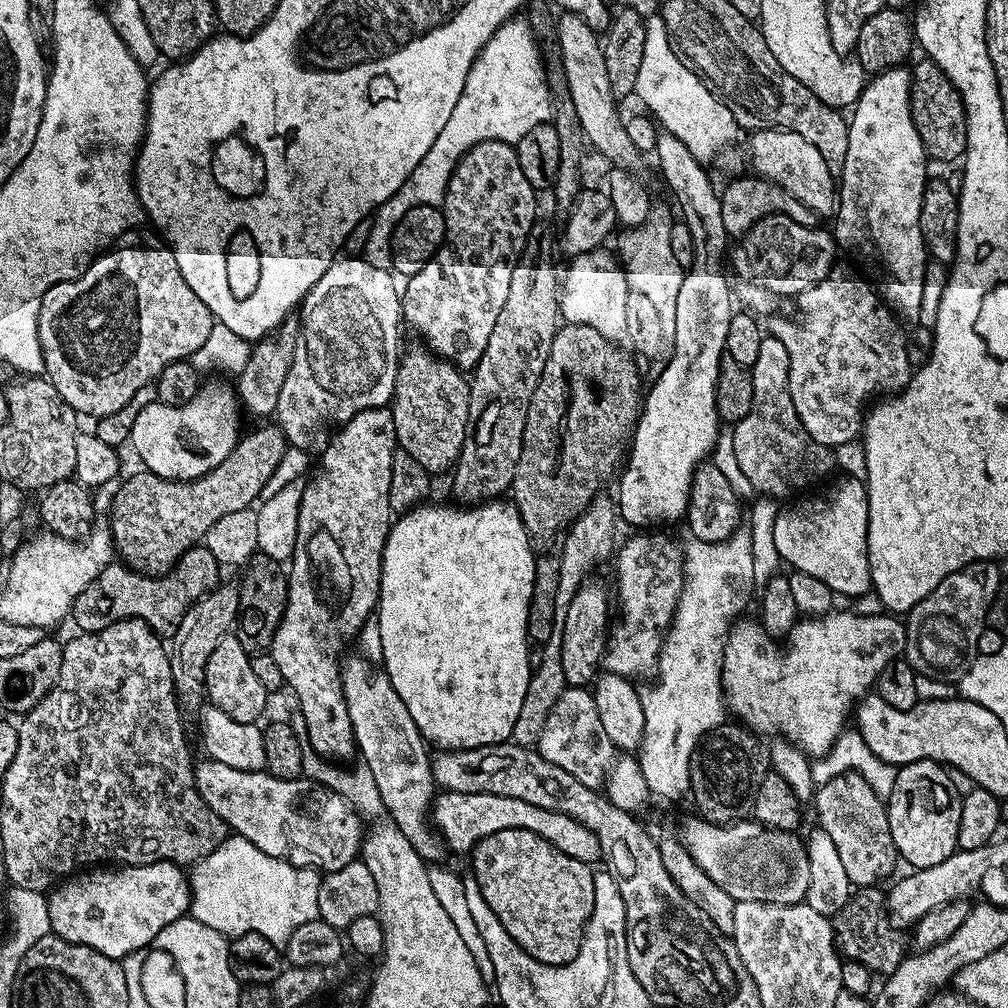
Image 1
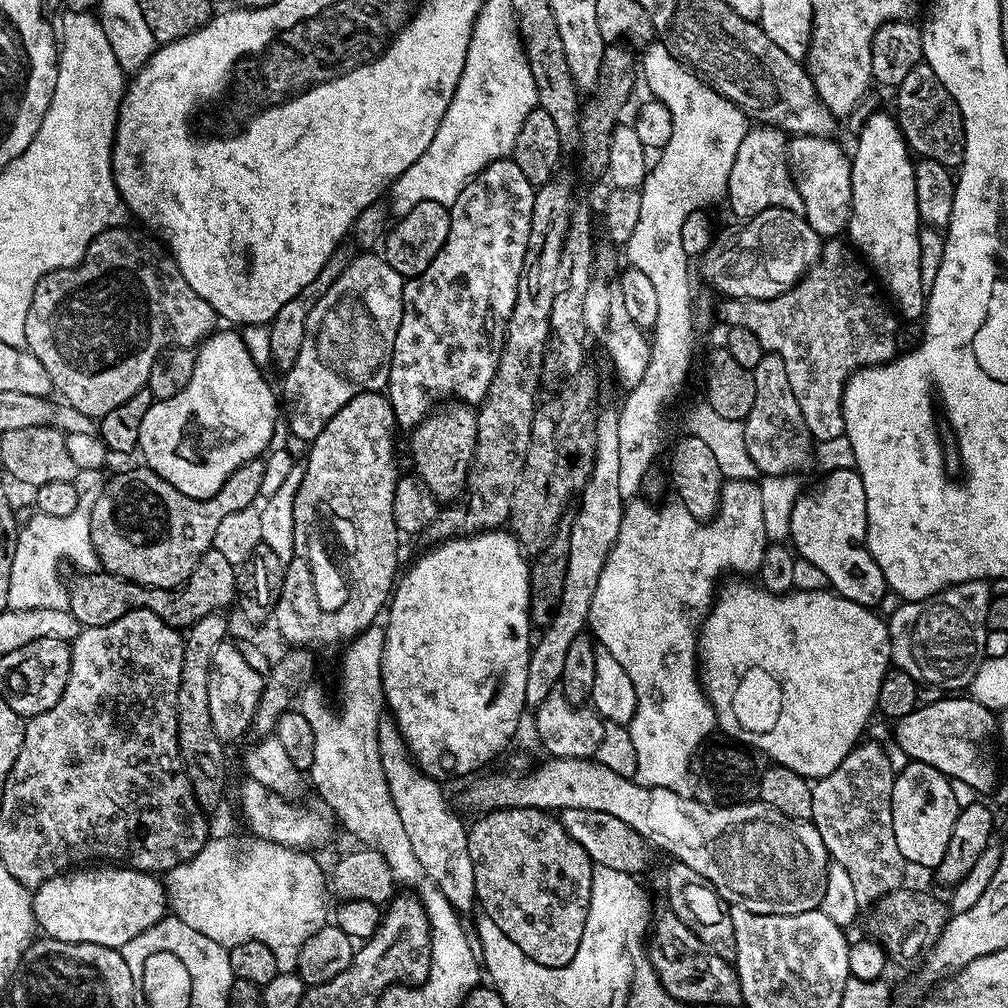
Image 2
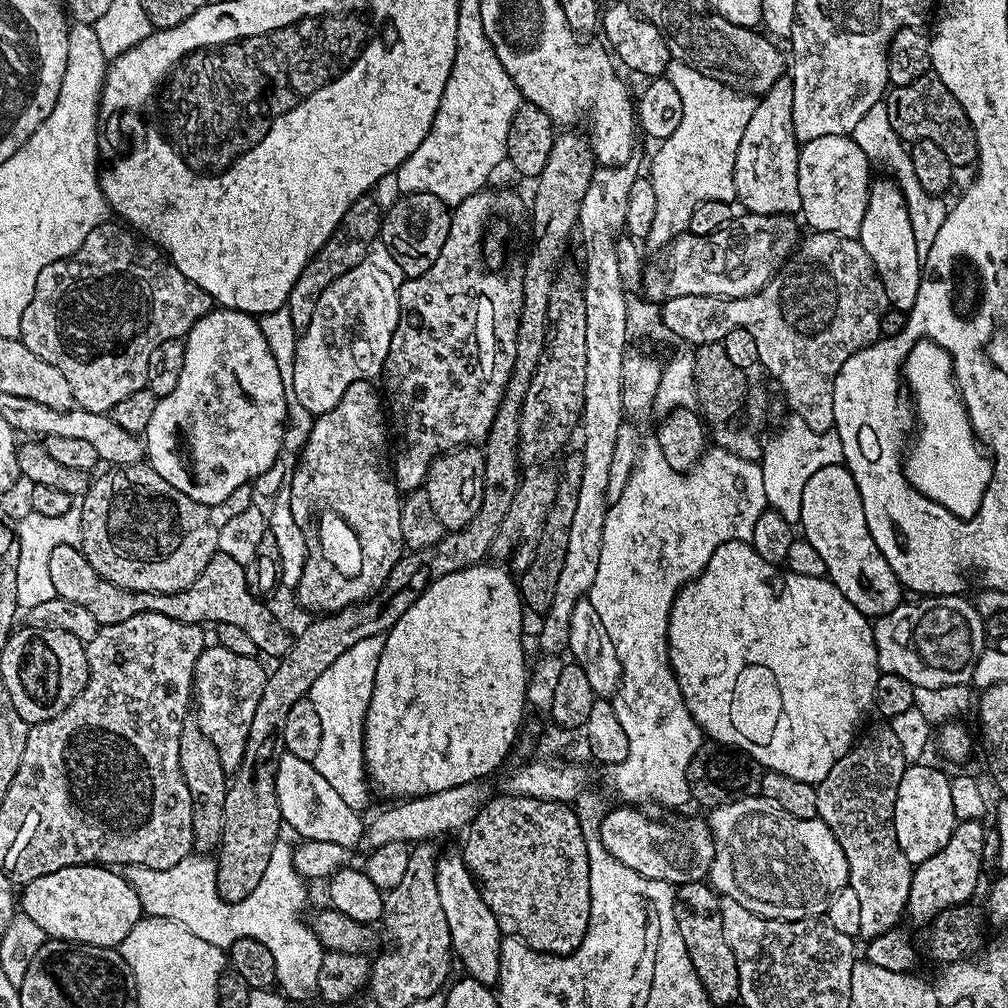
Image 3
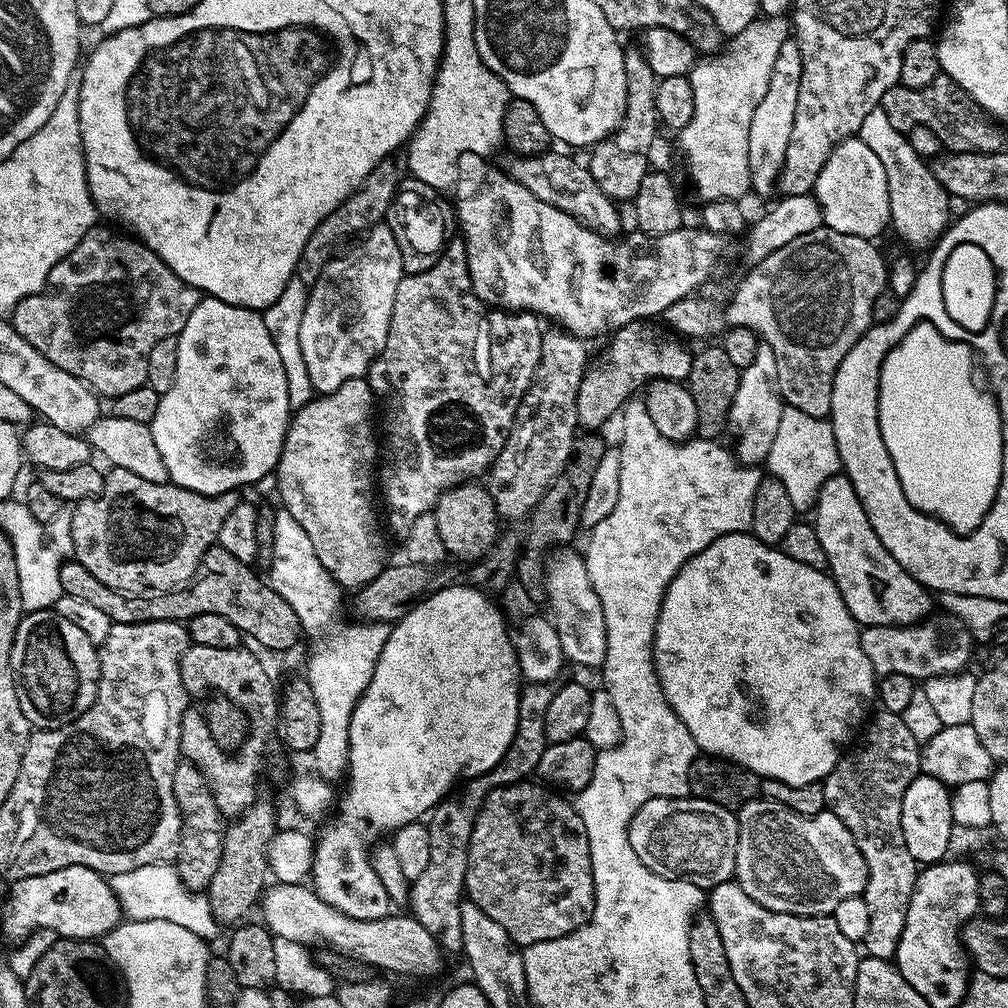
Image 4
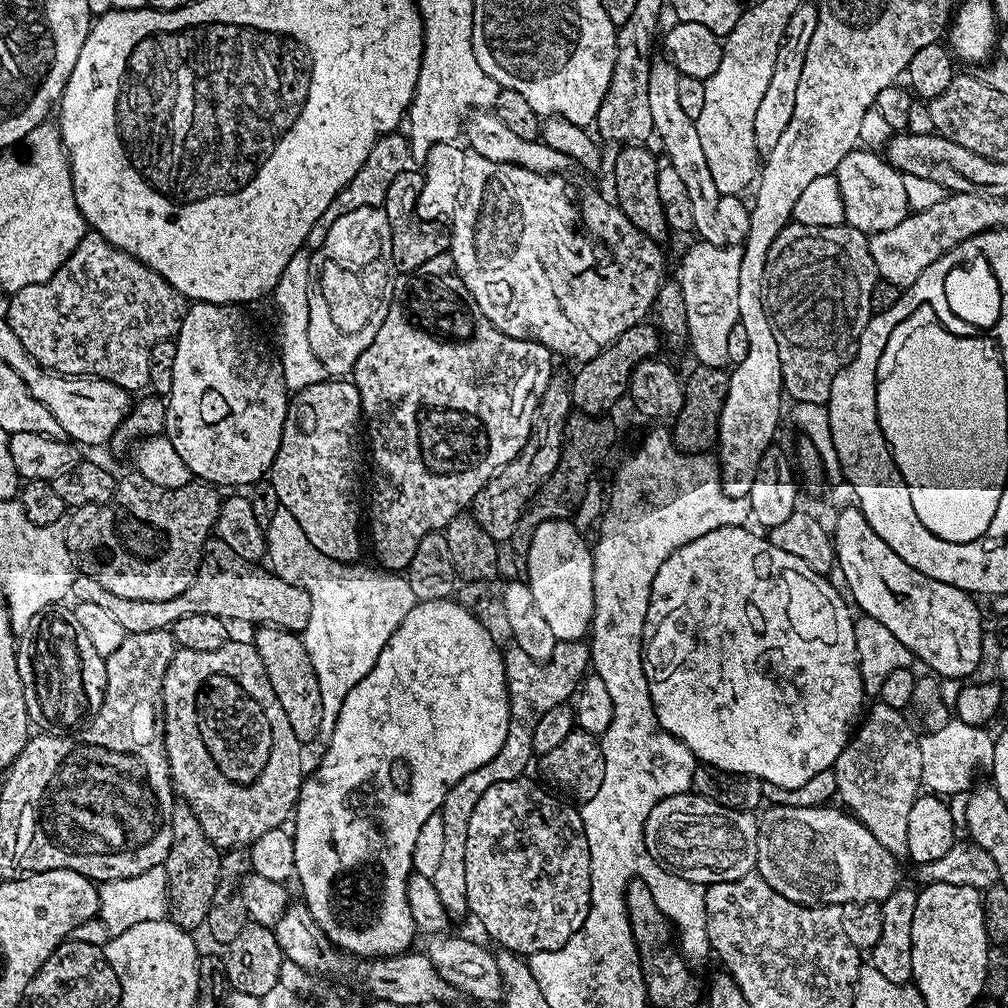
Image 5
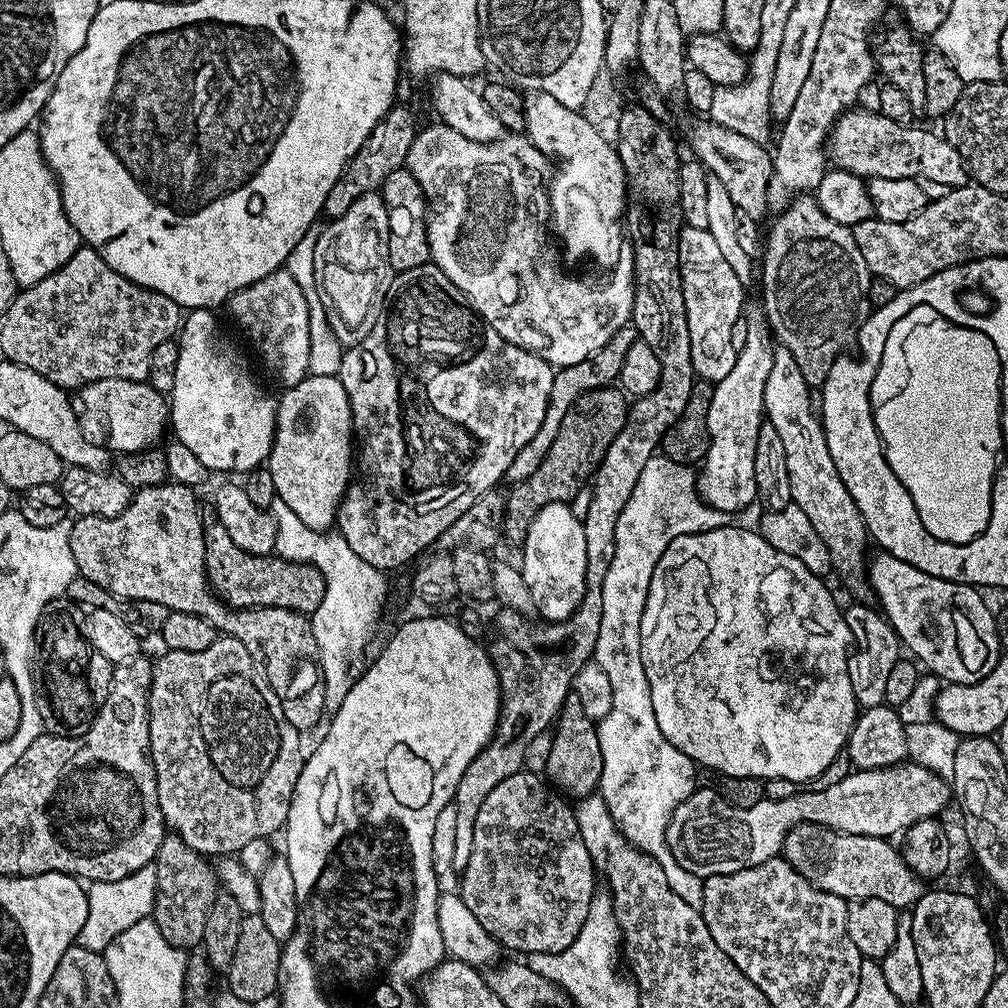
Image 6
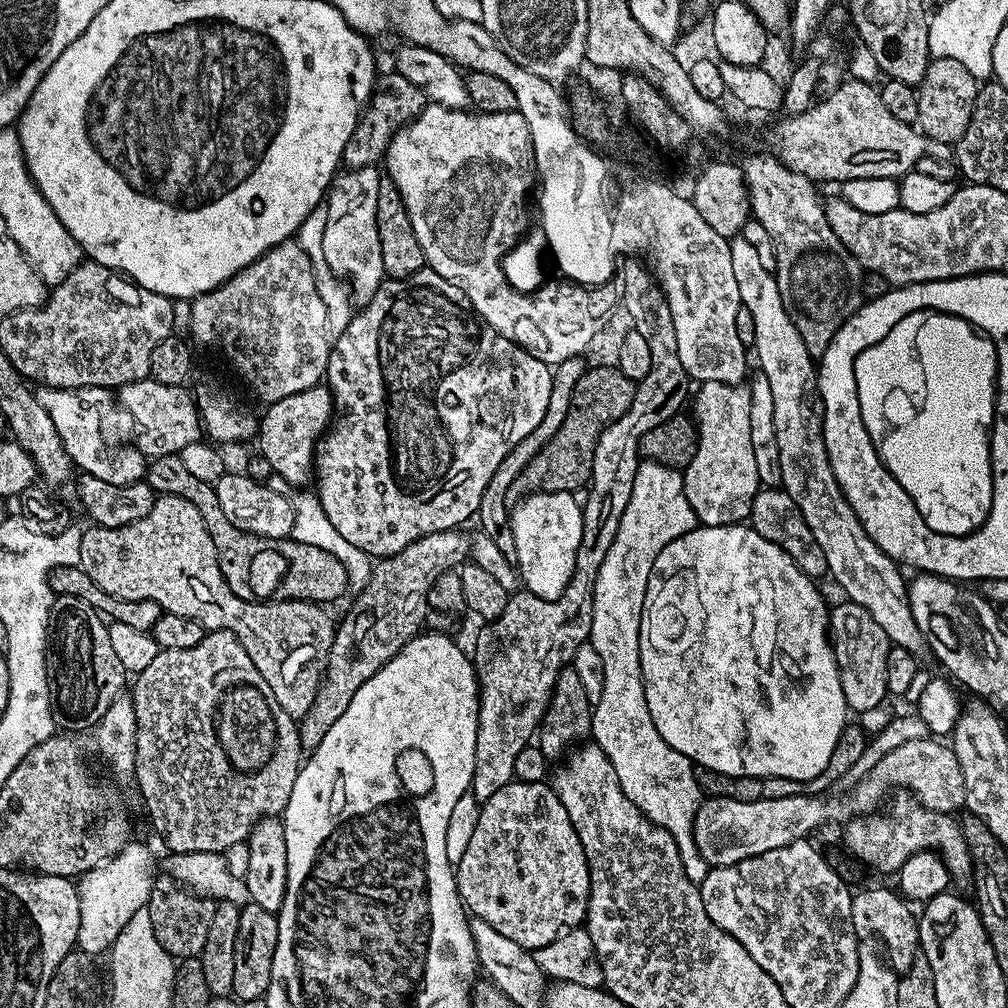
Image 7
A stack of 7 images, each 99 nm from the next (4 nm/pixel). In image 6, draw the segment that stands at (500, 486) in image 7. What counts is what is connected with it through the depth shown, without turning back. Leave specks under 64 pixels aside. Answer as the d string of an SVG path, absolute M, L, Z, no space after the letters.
M629 324L612 335L606 346L601 351L595 352L589 360L583 360L571 366L562 367L553 373L550 394L547 396L546 414L543 415L542 424L538 428L537 433L534 434L530 442L526 442L526 445L522 446L518 454L515 455L513 462L507 467L505 481L509 485L525 481L526 478L538 470L538 466L542 464L547 451L550 450L551 443L554 442L555 435L558 434L562 418L565 417L570 406L582 393L586 393L590 389L609 387L619 379L622 361L627 351L630 350L630 346L637 339L635 328Z

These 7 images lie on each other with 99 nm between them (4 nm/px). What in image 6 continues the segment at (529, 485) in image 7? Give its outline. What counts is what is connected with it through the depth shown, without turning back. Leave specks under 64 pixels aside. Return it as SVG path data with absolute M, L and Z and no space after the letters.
M616 386L590 389L574 401L562 418L558 434L538 470L525 481L507 489L502 533L505 541L523 546L530 530L530 522L534 522L542 506L569 503L576 497L578 490L582 490L595 477L600 459L606 454L606 450L610 450L610 442L614 442L618 430L622 430L626 422L629 407L629 397Z

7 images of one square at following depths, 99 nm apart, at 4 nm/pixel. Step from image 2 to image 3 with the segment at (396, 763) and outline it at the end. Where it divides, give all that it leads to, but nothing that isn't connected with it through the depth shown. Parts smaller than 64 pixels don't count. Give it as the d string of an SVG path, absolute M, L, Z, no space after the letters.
M441 855L436 861L438 902L446 914L446 926L450 926L450 938L455 959L465 968L469 977L482 984L495 985L500 979L500 941L502 933L490 906L482 898L476 879L466 866L463 855Z

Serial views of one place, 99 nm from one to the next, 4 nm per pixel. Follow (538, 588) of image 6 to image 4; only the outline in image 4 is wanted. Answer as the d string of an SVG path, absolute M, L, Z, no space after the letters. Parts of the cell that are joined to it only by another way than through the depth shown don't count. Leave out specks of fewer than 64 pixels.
M561 546L547 557L546 604L552 607L550 619L558 630L558 642L562 642L565 661L569 665L599 669L606 658L606 618L602 614L602 602L598 602L598 594L594 594L590 574L586 574L583 555L574 549Z

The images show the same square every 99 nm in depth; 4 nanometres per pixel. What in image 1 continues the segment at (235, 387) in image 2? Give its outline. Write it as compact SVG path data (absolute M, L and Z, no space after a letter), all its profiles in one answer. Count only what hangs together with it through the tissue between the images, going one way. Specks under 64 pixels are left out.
M231 383L208 384L190 402L170 406L159 402L146 406L134 421L130 447L140 455L145 469L167 480L197 480L214 466L226 462L242 439L242 405Z

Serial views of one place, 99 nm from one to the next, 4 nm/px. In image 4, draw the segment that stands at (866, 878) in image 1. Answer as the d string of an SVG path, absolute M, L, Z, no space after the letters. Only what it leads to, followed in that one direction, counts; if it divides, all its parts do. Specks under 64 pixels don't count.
M883 710L877 713L863 729L864 737L862 732L822 783L827 811L842 818L846 830L854 836L862 858L866 858L868 881L862 895L870 926L862 941L863 951L879 960L891 961L906 926L906 910L910 910L910 898L918 875L918 861L910 858L906 838L902 838L902 798L906 786L921 775L922 744L910 734L901 713Z

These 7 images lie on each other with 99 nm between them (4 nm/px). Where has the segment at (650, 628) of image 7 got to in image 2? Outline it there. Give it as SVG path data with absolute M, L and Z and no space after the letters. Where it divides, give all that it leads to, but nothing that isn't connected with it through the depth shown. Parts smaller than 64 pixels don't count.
M736 578L733 584L728 584L719 589L718 595L712 601L712 609L708 611L707 616L704 617L702 623L698 628L698 679L700 682L700 687L704 690L704 695L707 696L710 703L712 703L712 709L716 715L716 723L718 725L719 731L725 737L731 738L735 743L745 747L755 750L761 757L767 758L769 756L769 761L772 764L781 764L786 766L786 770L794 770L794 774L803 776L805 780L809 782L815 782L821 780L826 774L830 774L834 770L838 770L838 766L842 762L842 758L846 758L846 754L850 754L850 750L856 747L857 744L861 743L862 737L860 736L864 732L864 727L872 720L872 715L875 717L877 715L878 709L876 703L878 702L878 686L882 686L882 678L888 672L890 665L892 664L892 651L890 650L890 634L888 633L888 625L886 623L885 617L879 616L876 610L872 608L867 608L862 606L858 602L850 602L850 598L838 595L837 592L831 590L806 590L805 592L799 590L793 590L791 592L769 592L767 588L761 586L759 583L753 582L753 584L747 584L747 579Z

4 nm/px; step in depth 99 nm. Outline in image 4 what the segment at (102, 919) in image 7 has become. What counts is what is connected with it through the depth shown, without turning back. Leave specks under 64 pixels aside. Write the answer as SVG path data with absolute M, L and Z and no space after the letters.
M175 863L138 866L126 874L114 874L110 877L114 894L120 903L121 913L130 920L165 920L186 926L190 934L209 942L222 932L214 914L210 910L207 895L191 892L182 882Z

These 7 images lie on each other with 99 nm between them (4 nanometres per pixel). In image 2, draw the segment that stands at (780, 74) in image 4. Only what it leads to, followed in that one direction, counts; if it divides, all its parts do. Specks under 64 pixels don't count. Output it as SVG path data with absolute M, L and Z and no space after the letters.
M771 126L749 127L742 146L738 146L738 158L734 158L734 170L730 170L726 204L732 207L736 218L762 214L762 210L785 208L803 216L802 198L792 181L788 169L788 140L785 133Z

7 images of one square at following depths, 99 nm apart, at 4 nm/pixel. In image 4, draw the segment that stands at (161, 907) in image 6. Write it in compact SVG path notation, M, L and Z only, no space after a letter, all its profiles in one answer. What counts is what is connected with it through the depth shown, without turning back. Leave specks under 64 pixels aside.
M187 762L176 765L174 798L180 807L180 815L184 817L180 831L180 845L174 863L184 885L191 892L203 893L218 871L218 862L222 862L222 842L226 824L212 793L211 784L208 783L203 772L194 765Z

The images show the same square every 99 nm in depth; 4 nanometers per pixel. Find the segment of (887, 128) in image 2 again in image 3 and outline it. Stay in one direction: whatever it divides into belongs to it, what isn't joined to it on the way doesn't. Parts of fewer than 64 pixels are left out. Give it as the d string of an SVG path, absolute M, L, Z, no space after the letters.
M891 178L873 179L868 195L866 218L862 218L862 230L859 234L861 246L870 254L876 273L880 276L886 290L886 298L893 309L909 312L918 298L922 279L922 261L918 258L918 249L914 246L914 229L910 226L910 214L902 190Z

